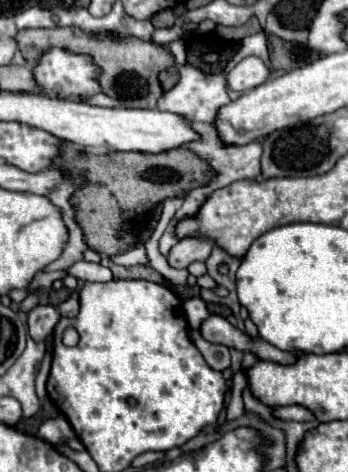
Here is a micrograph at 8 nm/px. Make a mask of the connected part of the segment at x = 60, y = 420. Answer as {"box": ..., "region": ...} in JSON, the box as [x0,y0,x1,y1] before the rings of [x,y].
{"box":[36,416,74,444],"region":[[[58,416],[54,420],[46,420],[40,426],[36,436],[50,442],[50,444],[58,444],[64,438],[74,438],[74,430],[72,430],[72,426],[68,424],[68,420],[64,416]]]}

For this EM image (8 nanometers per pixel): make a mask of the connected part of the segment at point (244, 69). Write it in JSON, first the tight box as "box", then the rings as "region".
{"box":[228,56,270,92],"region":[[[248,56],[242,62],[238,62],[234,70],[228,74],[228,84],[232,90],[246,92],[266,82],[268,76],[270,76],[270,68],[264,64],[264,60],[258,56]]]}

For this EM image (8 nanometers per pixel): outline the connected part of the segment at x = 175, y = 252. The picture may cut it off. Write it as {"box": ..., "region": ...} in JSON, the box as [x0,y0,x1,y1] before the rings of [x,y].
{"box":[168,238,214,268],"region":[[[182,238],[168,254],[168,262],[174,268],[186,268],[188,264],[200,260],[204,262],[214,248],[212,238]]]}

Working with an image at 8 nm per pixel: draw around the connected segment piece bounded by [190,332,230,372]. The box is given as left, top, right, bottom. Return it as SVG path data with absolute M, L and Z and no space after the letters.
M190 332L190 336L192 336L192 342L198 346L198 350L202 352L202 356L208 362L210 368L222 372L222 370L226 370L230 366L230 350L226 346L210 344L198 332Z

